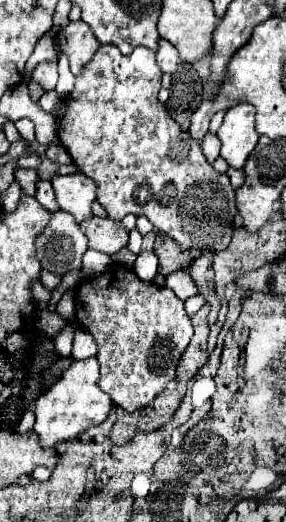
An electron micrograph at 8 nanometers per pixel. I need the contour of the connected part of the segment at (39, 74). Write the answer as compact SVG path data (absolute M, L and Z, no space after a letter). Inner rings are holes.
M42 62L32 70L32 80L38 82L44 90L54 90L58 82L58 72L56 72L56 62Z

